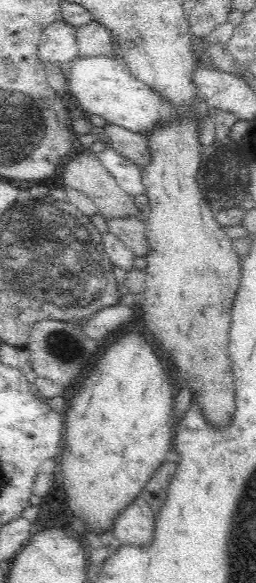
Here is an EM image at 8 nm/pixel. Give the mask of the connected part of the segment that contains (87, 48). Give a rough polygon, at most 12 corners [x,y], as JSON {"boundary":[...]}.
{"boundary":[[97,22],[77,27],[78,56],[117,56],[110,32]]}

